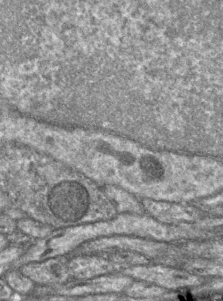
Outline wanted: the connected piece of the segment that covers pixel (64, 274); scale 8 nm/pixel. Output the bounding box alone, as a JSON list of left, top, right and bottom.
[20,257,70,285]

